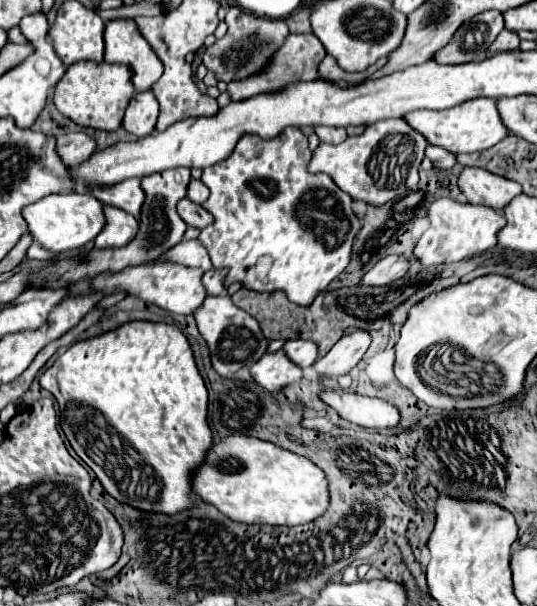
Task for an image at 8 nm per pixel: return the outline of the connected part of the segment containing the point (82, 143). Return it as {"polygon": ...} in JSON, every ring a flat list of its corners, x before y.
{"polygon":[[82,132,62,134,56,140,56,154,66,166,76,166,76,162,84,162,84,158,88,158,88,154,92,154,94,148,94,138]]}

